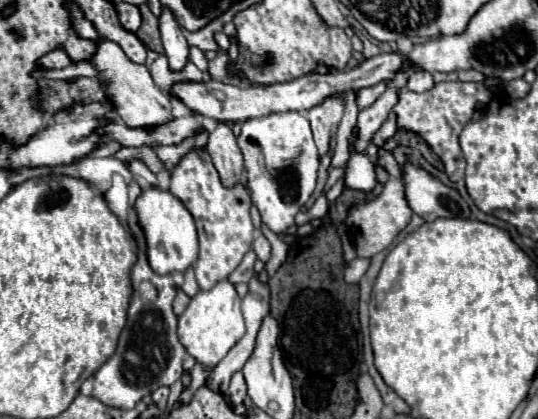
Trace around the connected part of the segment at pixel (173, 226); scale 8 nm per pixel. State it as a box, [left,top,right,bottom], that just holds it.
[134,187,198,275]

